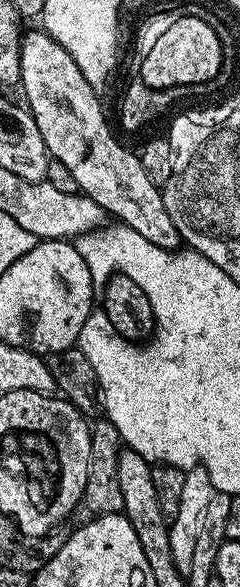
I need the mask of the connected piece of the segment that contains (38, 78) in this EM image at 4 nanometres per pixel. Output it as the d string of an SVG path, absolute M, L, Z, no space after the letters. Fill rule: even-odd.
M21 47L18 88L24 91L23 103L32 113L34 122L38 122L49 157L62 162L62 166L74 174L80 192L98 202L109 217L116 216L112 218L142 234L146 242L154 242L159 248L179 249L182 241L166 210L163 191L150 182L146 170L142 170L139 155L116 141L104 117L104 108L96 97L99 96L97 89L86 82L82 70L78 70L78 62L74 62L66 50L47 47Z

